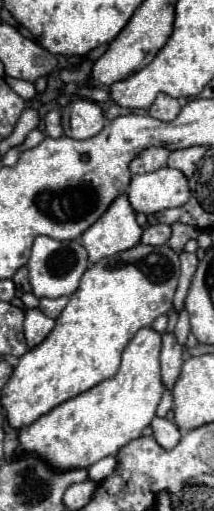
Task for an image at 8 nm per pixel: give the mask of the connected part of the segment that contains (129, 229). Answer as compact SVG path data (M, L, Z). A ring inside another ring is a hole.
M119 195L111 207L83 233L83 247L89 253L89 261L97 263L103 257L127 251L141 241L143 229L131 211L127 195Z

